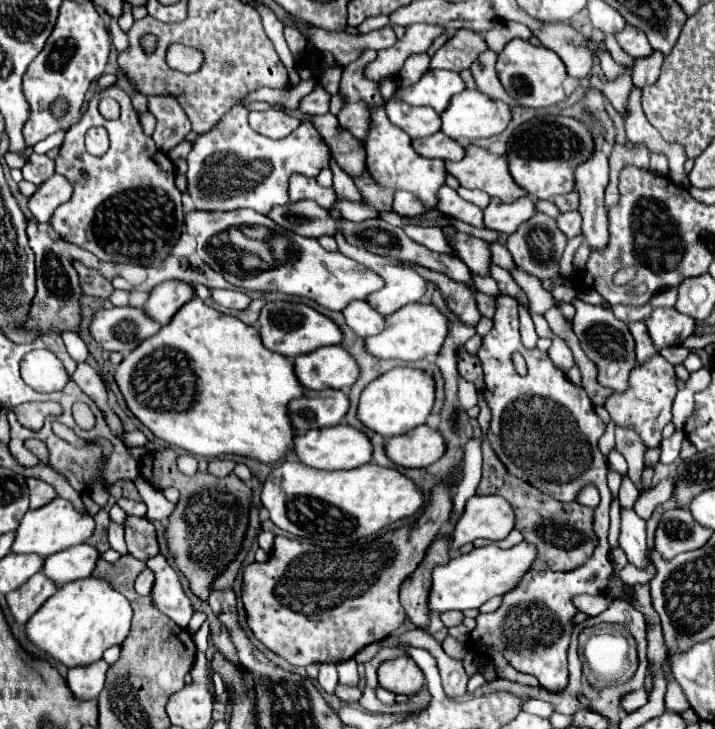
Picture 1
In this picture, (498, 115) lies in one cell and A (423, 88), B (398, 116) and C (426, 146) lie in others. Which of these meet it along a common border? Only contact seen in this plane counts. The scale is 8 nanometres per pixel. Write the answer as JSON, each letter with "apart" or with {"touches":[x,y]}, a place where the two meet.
{"A":{"touches":[450,101]},"B":{"touches":[441,123]},"C":{"touches":[451,138]}}

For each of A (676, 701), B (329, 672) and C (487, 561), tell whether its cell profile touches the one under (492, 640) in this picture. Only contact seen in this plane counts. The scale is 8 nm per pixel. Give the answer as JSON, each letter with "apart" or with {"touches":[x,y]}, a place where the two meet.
{"A":"apart","B":"apart","C":{"touches":[517,584]}}

